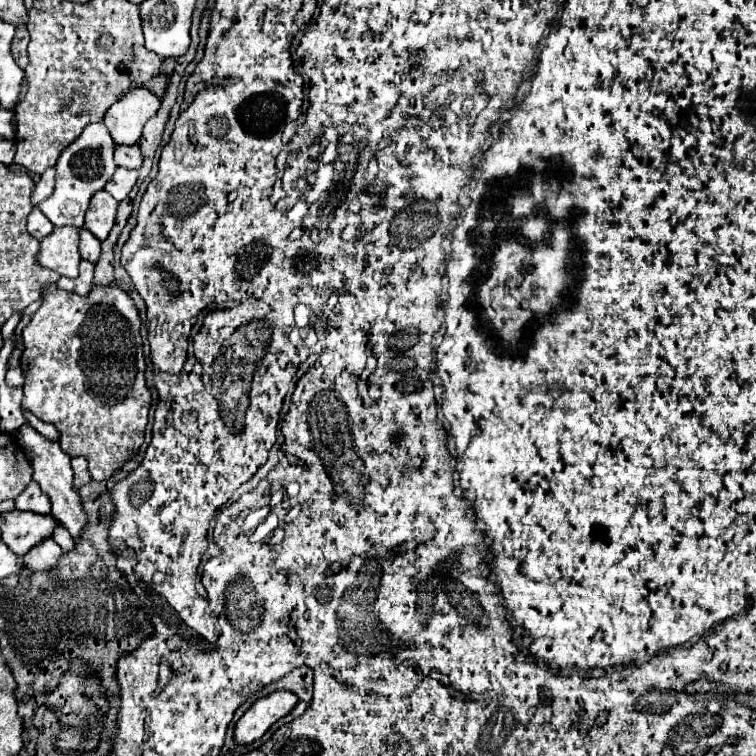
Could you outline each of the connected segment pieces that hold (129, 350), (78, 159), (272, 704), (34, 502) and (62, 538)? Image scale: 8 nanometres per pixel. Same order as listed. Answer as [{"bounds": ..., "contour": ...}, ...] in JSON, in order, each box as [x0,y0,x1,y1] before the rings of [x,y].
[{"bounds":[20,283,152,479],"contour":[[[56,283],[46,285],[42,287],[42,305],[22,329],[22,339],[24,353],[20,367],[26,377],[22,407],[58,429],[64,453],[88,459],[92,479],[108,479],[122,461],[126,461],[142,445],[152,399],[144,381],[146,361],[142,353],[140,317],[132,299],[116,285],[94,285],[84,297],[66,293]]]},{"bounds":[36,123,116,227],"contour":[[[90,123],[84,133],[70,143],[62,155],[58,157],[56,163],[56,187],[54,193],[44,199],[42,203],[38,203],[36,207],[40,211],[44,211],[44,215],[56,225],[74,225],[74,227],[82,227],[84,223],[84,213],[88,209],[88,201],[90,197],[104,189],[106,179],[110,179],[110,175],[114,173],[116,165],[112,159],[112,151],[114,151],[114,141],[110,139],[110,133],[106,131],[106,127],[102,127],[102,123]]]},{"bounds":[234,691,298,745],"contour":[[[276,691],[270,693],[256,703],[236,721],[234,725],[234,743],[236,745],[250,745],[254,741],[260,741],[262,735],[284,715],[290,713],[290,709],[296,705],[298,697],[290,691]]]},{"bounds":[14,483,50,513],"contour":[[[30,483],[20,497],[14,501],[16,509],[20,511],[32,511],[32,513],[50,513],[50,499],[42,493],[42,489],[38,487],[38,483]]]},{"bounds":[52,523,72,549],"contour":[[[56,523],[56,529],[54,529],[54,535],[52,539],[62,547],[62,549],[70,549],[70,543],[72,543],[72,535],[66,531],[66,527],[62,527],[62,523]]]}]

